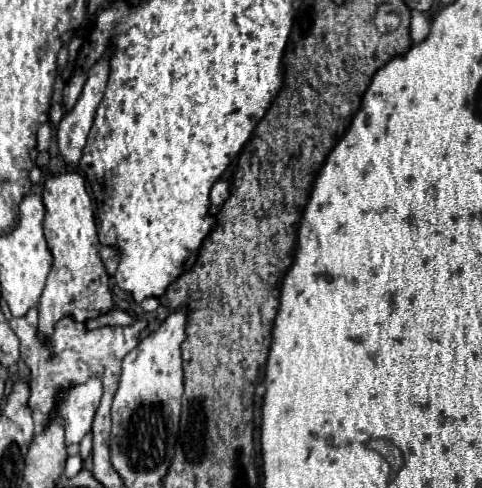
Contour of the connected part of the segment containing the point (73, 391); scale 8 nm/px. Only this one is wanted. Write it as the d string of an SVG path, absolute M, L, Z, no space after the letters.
M89 379L83 385L75 385L69 389L65 401L61 401L45 419L45 427L51 419L61 417L65 421L65 445L81 443L81 439L91 431L93 415L101 401L101 381Z

